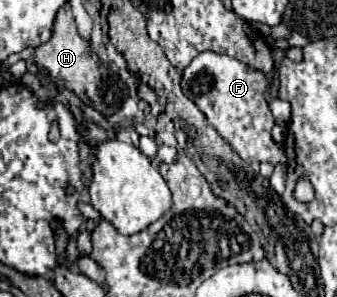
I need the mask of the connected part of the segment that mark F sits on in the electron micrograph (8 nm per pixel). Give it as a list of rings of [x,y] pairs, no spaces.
[[[201,52],[193,62],[183,70],[181,88],[187,98],[191,98],[197,108],[207,116],[209,124],[231,144],[231,148],[245,160],[245,162],[281,162],[285,164],[287,158],[283,150],[273,142],[271,128],[275,120],[271,110],[263,98],[267,82],[265,74],[231,58],[225,54],[215,52]]]

